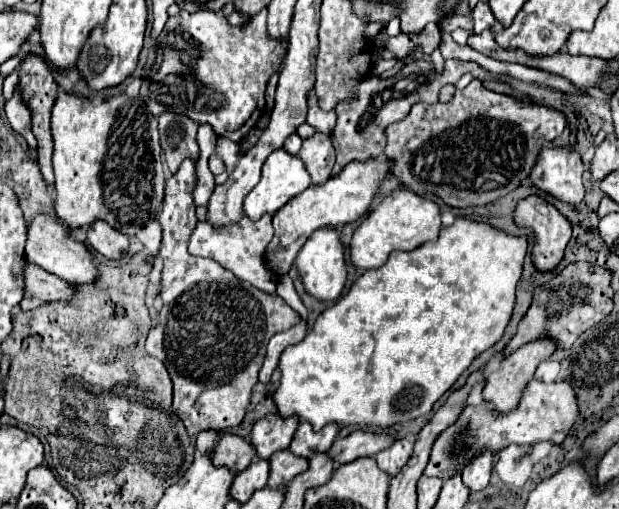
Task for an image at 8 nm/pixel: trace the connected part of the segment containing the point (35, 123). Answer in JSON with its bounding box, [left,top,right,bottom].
[18,52,58,184]

